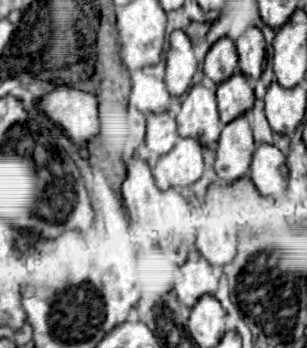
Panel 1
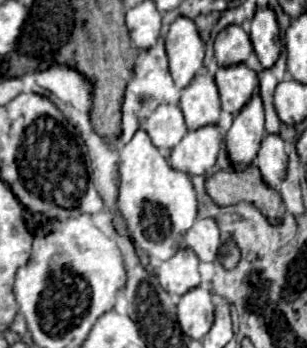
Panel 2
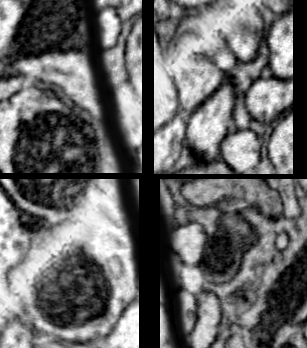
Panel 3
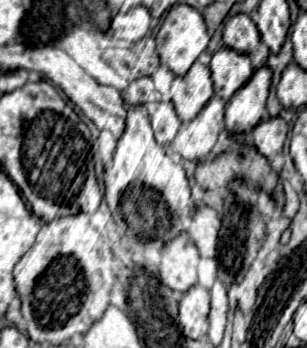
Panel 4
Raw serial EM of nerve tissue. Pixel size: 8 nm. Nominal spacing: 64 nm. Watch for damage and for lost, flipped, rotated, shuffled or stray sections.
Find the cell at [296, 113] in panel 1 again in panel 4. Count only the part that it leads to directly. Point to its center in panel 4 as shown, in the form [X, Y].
[297, 88]

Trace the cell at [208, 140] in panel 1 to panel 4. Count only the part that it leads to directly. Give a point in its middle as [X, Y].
[191, 91]

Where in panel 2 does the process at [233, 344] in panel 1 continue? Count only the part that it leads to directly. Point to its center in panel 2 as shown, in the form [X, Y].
[221, 332]

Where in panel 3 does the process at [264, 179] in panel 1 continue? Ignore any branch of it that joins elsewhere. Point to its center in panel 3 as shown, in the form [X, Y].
[240, 148]

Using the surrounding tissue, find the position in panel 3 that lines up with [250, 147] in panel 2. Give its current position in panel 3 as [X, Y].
[213, 148]

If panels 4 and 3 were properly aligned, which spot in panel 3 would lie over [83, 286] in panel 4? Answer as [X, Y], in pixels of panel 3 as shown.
[101, 277]

